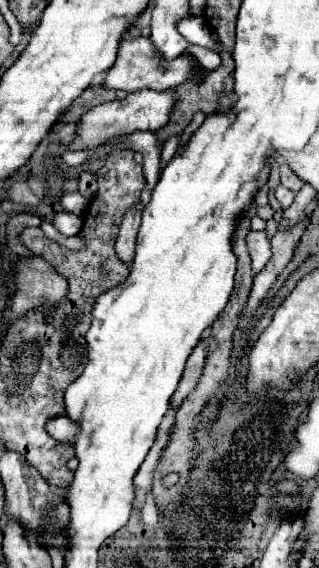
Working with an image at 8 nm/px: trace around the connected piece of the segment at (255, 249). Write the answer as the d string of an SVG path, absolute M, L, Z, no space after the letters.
M252 232L246 236L246 244L252 256L252 272L258 274L270 260L270 240L266 238L266 232Z

